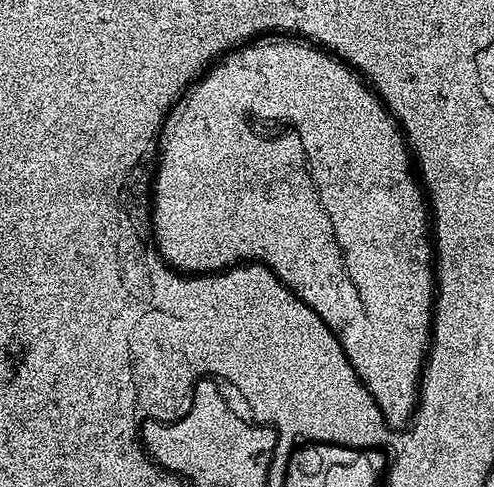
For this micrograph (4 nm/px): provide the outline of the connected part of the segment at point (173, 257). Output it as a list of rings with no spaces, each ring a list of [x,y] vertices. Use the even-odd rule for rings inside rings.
[[[258,39],[253,43],[247,43],[239,48],[230,50],[217,63],[211,64],[201,80],[189,92],[179,97],[174,106],[170,108],[170,112],[166,114],[166,122],[163,123],[162,132],[158,135],[158,156],[156,158],[156,168],[152,174],[152,185],[152,228],[156,253],[166,262],[169,268],[181,271],[186,275],[201,275],[215,271],[225,271],[239,263],[267,265],[301,301],[308,303],[308,307],[312,307],[312,311],[316,311],[316,315],[320,315],[320,319],[324,319],[324,323],[332,331],[332,335],[336,335],[344,355],[348,355],[356,375],[364,383],[364,387],[368,387],[372,399],[376,399],[380,411],[386,410],[386,405],[402,405],[402,409],[406,409],[406,413],[382,413],[384,419],[389,421],[391,429],[401,430],[403,427],[409,426],[418,404],[422,370],[426,364],[432,340],[432,314],[436,300],[436,253],[432,248],[432,221],[428,216],[428,201],[424,196],[423,186],[420,184],[419,178],[416,176],[415,166],[412,164],[411,150],[408,148],[408,142],[397,120],[392,116],[390,110],[383,105],[382,98],[374,92],[373,88],[361,76],[356,75],[353,68],[347,67],[339,58],[329,52],[323,51],[313,44],[303,43],[298,39]]]

